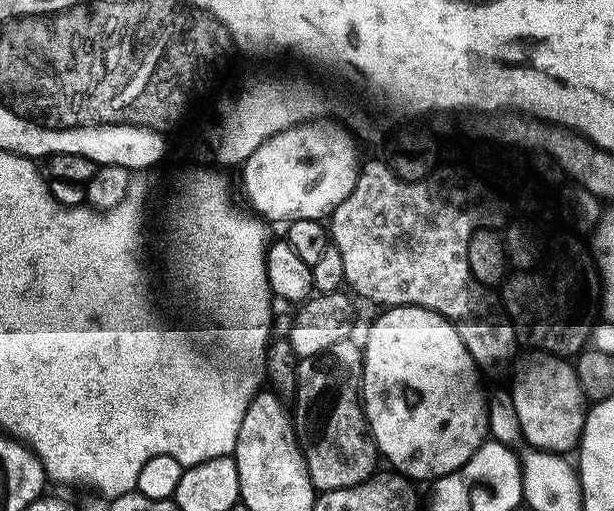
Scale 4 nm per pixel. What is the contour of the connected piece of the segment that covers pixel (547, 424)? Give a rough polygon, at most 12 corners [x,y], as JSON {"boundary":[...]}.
{"boundary":[[533,354],[511,389],[521,437],[568,455],[585,431],[574,363]]}

